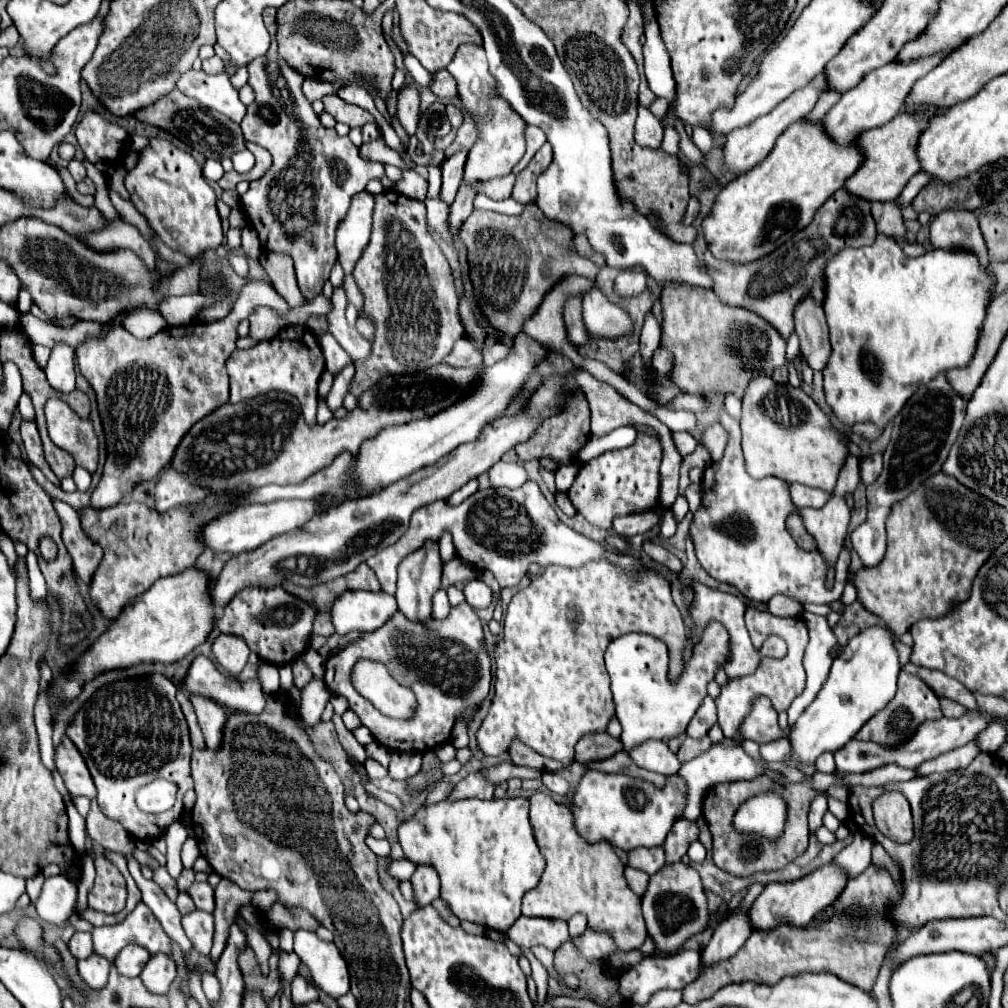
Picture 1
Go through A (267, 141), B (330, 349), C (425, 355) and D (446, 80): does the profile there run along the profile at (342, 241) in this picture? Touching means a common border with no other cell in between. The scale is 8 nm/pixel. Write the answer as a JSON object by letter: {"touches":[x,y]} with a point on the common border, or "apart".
{"A":{"touches":[342,220]},"B":"apart","C":{"touches":[355,265]},"D":"apart"}

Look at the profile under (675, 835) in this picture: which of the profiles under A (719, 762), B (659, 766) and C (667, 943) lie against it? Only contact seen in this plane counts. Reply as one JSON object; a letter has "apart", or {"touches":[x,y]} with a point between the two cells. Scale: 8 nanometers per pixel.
{"A":{"touches":[688,819]},"B":"apart","C":{"touches":[673,863]}}

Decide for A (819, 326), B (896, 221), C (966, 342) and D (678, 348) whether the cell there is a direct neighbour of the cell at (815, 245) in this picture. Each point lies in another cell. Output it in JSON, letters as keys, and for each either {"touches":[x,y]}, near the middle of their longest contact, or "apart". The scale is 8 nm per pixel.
{"A":{"touches":[794,311]},"B":{"touches":[873,218]},"C":{"touches":[846,248]},"D":{"touches":[749,310]}}

